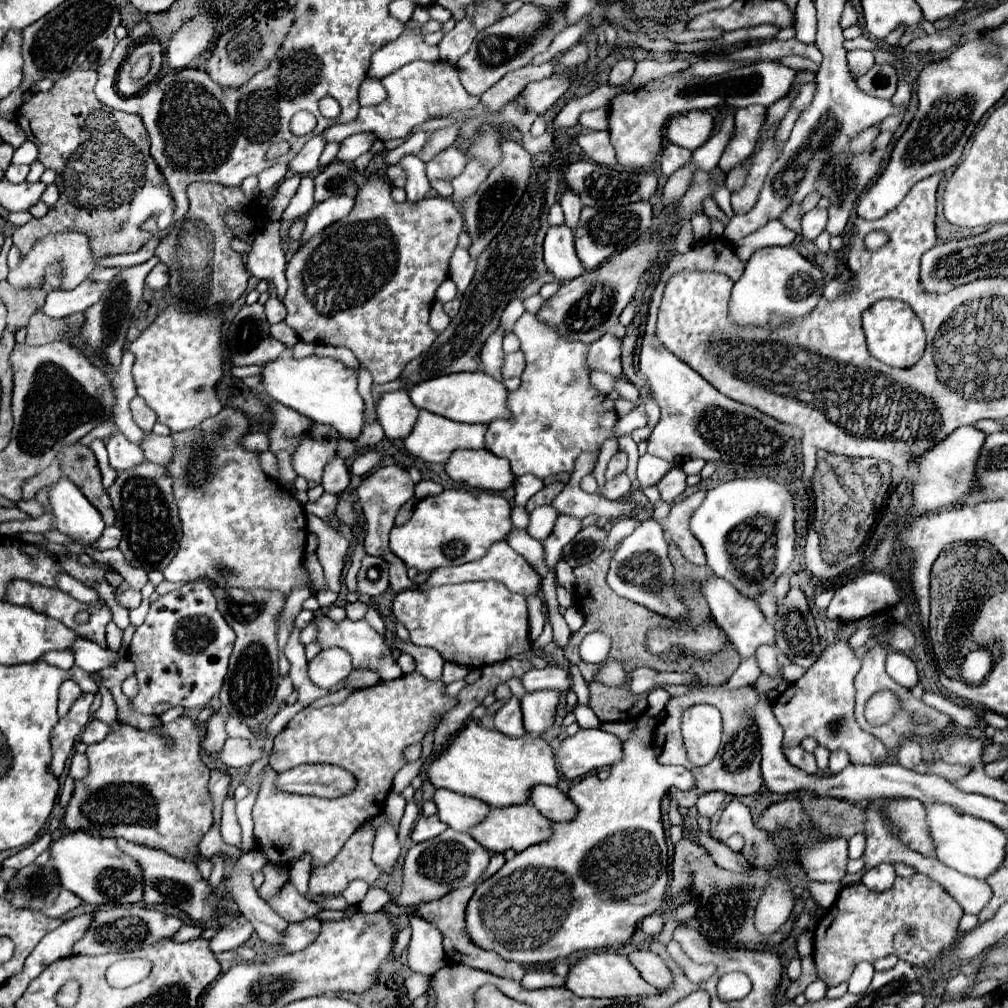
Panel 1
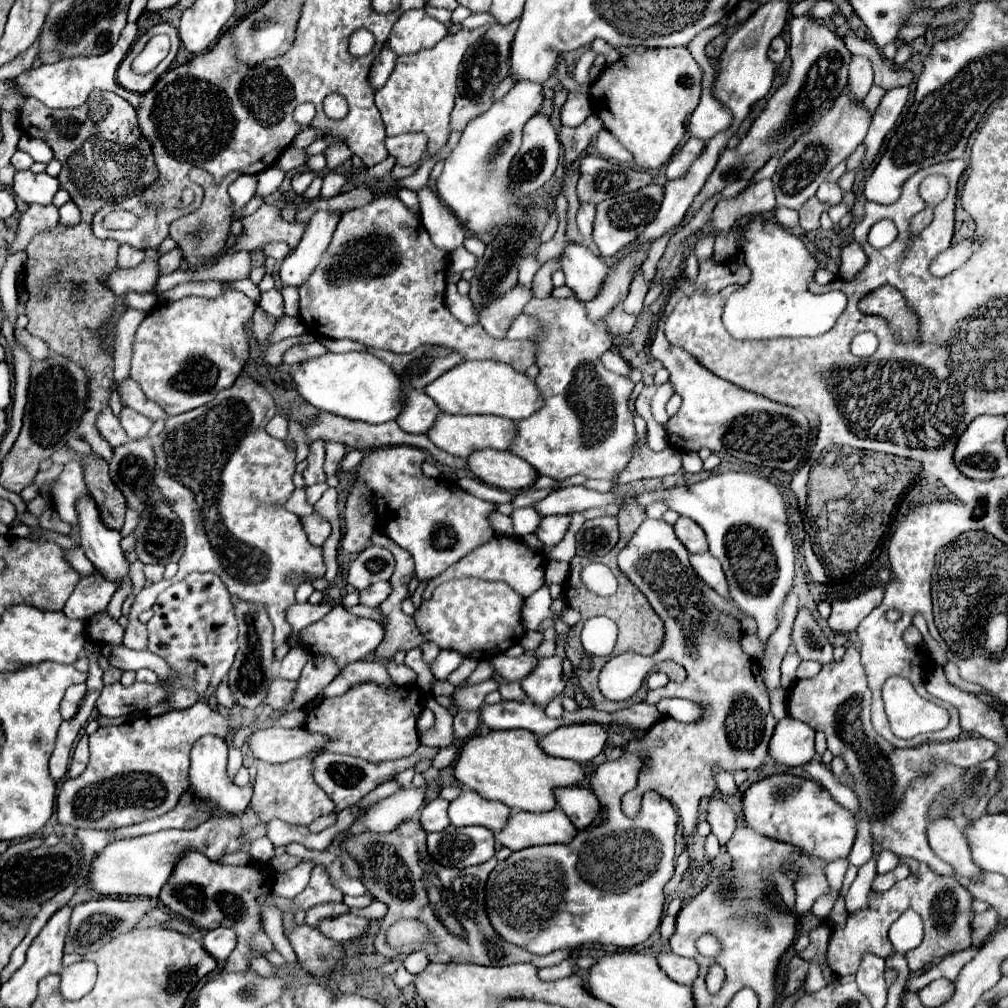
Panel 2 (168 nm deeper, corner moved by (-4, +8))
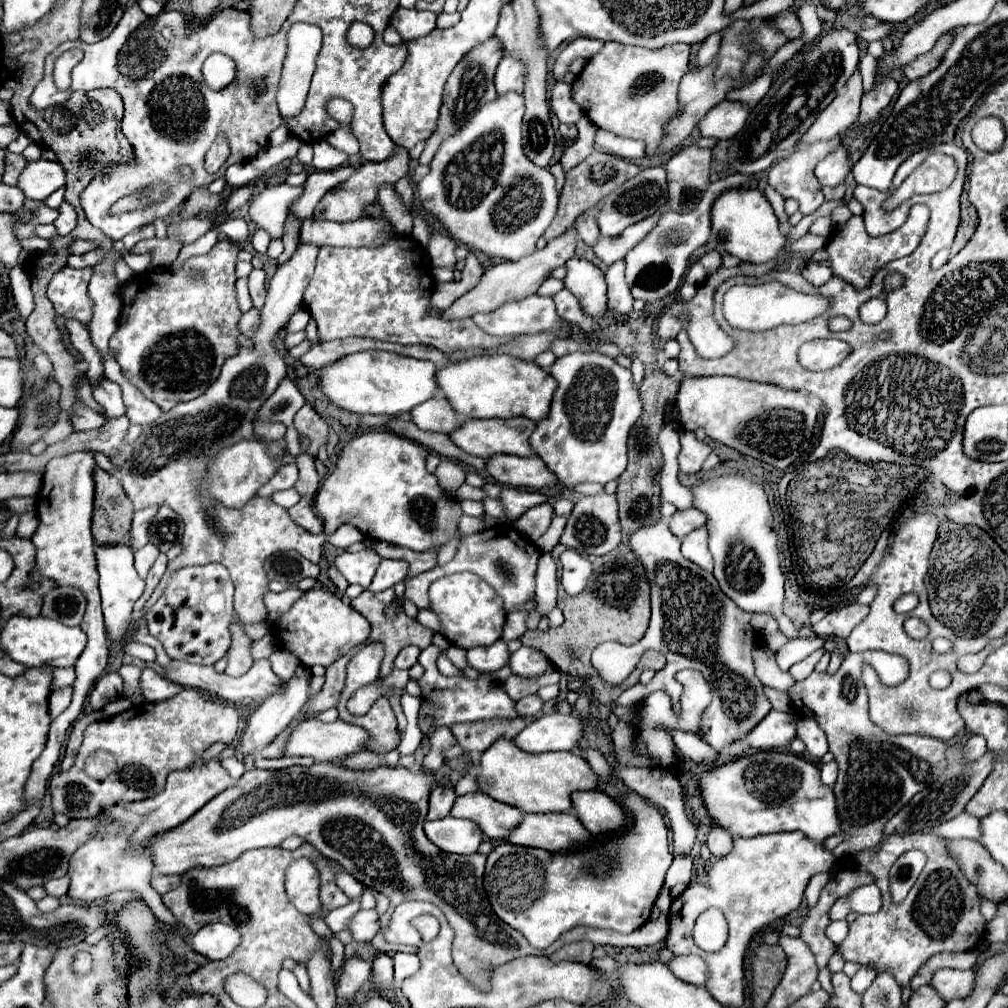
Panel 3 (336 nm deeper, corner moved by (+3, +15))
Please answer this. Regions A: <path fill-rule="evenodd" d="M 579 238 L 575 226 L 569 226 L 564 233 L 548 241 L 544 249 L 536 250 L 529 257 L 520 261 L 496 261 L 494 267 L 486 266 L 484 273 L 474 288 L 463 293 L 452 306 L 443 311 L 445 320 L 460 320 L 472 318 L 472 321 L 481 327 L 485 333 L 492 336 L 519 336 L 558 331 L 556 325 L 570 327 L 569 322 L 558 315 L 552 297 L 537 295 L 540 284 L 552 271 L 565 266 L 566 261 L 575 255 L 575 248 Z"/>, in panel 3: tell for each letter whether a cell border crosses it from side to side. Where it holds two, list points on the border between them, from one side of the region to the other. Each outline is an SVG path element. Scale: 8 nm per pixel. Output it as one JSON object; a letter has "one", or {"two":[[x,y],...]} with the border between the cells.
{"A":{"two":[[536,294],[504,302],[489,312],[475,313],[472,317]]}}

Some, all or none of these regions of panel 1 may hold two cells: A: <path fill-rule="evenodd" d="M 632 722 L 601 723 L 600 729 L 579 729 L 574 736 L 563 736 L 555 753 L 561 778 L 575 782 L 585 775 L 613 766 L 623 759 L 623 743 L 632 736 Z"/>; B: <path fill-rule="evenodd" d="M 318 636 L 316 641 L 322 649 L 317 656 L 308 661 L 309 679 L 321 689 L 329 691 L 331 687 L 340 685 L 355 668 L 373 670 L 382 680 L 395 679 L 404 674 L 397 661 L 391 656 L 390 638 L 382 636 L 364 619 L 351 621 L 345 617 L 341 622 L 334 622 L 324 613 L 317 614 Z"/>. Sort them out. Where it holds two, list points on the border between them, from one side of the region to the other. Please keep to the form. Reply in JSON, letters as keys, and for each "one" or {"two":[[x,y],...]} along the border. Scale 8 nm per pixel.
{"A":{"two":[[600,729],[616,735],[622,743]]},"B":{"two":[[322,649],[333,646],[341,647],[350,656],[353,668]]}}

